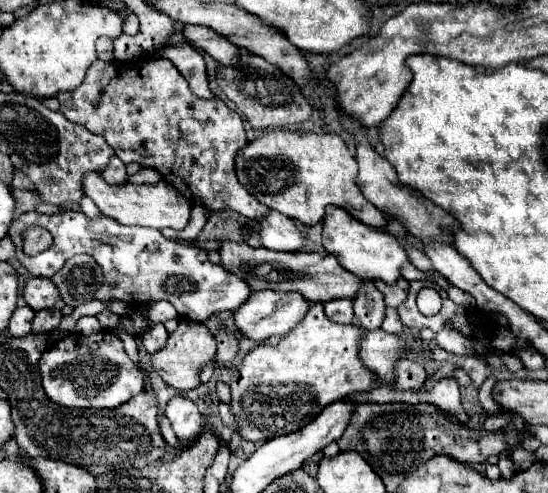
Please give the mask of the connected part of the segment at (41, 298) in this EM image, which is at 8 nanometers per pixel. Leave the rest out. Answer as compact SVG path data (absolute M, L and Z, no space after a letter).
M30 278L26 280L22 288L22 298L32 310L42 310L42 308L52 308L60 298L58 298L58 288L52 284L50 278Z

